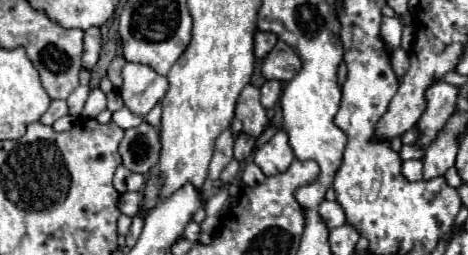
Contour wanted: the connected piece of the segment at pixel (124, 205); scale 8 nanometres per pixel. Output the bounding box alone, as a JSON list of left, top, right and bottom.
[119,192,139,218]

